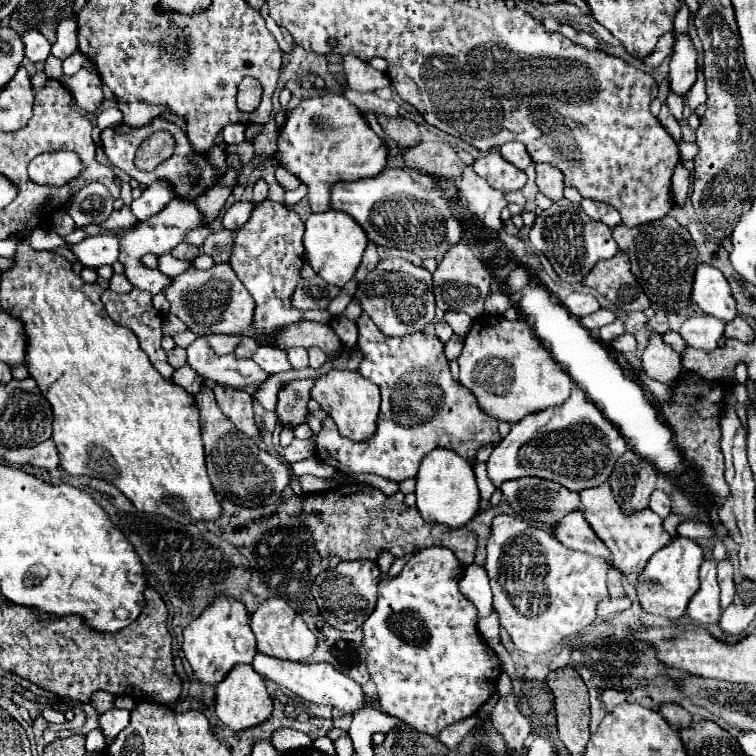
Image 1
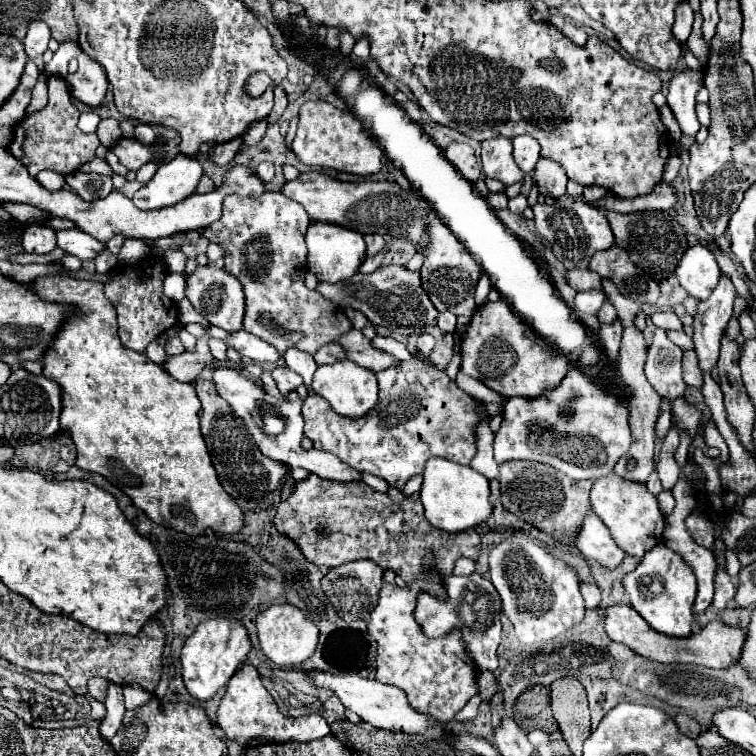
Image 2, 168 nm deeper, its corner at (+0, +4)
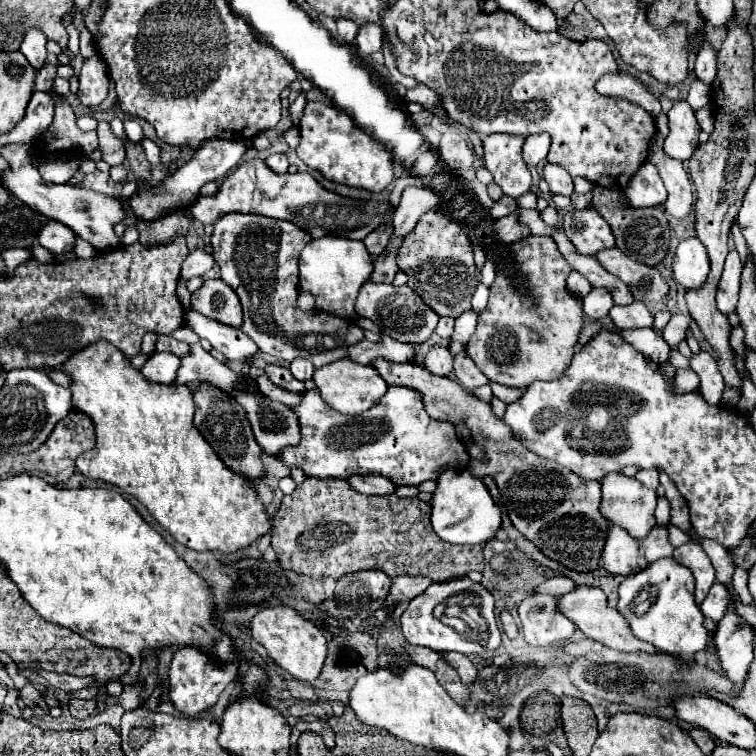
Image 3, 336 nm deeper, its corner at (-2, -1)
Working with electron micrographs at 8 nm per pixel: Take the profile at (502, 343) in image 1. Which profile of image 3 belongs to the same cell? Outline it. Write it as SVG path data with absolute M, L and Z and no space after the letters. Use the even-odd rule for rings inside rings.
M529 235L511 243L507 253L515 259L519 271L511 277L505 271L497 271L489 305L479 313L477 331L467 343L467 355L489 381L527 389L535 379L551 381L567 371L577 345L577 335L567 327L583 327L583 309L581 299L575 299L565 285L571 267L551 237ZM527 283L535 283L535 297L527 295Z

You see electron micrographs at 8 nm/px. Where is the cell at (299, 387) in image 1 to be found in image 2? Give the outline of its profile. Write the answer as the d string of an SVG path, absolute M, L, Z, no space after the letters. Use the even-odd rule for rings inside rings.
M285 366L275 368L275 370L271 372L271 376L273 376L273 380L277 382L277 388L279 388L279 392L281 392L283 396L287 396L289 392L293 392L297 386L303 384L303 378L301 378L299 374L295 374L293 370L285 368Z

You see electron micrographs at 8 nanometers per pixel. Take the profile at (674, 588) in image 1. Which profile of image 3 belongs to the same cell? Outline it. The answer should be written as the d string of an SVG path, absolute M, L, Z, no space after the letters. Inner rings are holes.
M671 557L657 559L645 569L629 575L619 585L617 609L631 623L635 637L655 645L661 653L675 655L685 663L707 645L707 629L703 627L703 613L695 603L695 581L687 567L675 563Z

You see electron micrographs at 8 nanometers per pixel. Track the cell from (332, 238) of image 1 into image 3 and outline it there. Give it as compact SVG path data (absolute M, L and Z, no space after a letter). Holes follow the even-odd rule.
M321 237L307 243L299 257L299 289L315 295L317 309L351 321L357 319L357 313L353 309L355 295L373 271L373 261L363 241L345 237Z

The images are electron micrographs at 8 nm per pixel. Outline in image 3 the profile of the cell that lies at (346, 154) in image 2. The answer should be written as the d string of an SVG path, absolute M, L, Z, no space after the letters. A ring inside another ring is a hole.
M307 103L299 131L301 143L297 147L297 157L311 169L321 171L327 179L369 191L383 191L393 181L391 153L375 143L365 131L355 127L353 119L333 105Z

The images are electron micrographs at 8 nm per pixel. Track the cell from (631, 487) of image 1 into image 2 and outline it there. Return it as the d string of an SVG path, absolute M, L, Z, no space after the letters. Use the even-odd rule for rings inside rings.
M601 278L603 282L603 290L607 294L607 300L615 306L617 314L619 314L619 320L623 324L623 338L621 338L621 354L619 354L619 366L617 366L617 374L621 376L625 388L629 390L629 422L631 422L631 432L633 432L633 446L629 448L629 452L615 464L615 472L623 478L629 478L629 480L635 480L635 482L647 482L649 474L655 470L655 420L659 416L659 402L661 402L661 396L655 392L655 388L647 382L645 378L645 372L643 372L643 366L645 366L645 358L647 358L647 342L645 342L645 336L641 330L637 330L635 326L635 316L641 312L641 306L635 304L633 300L625 298L617 286L613 286L613 282Z

